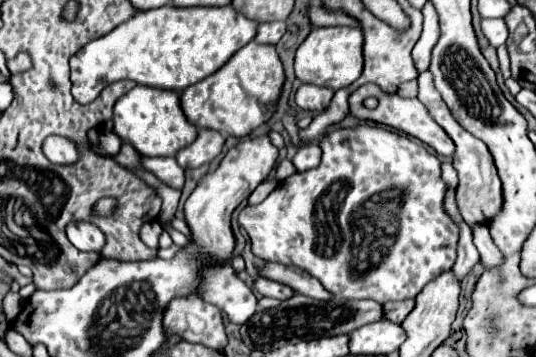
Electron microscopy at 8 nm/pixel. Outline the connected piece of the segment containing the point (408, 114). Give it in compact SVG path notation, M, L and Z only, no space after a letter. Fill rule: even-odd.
M367 83L367 85L359 87L359 89L349 97L349 111L351 111L351 115L357 117L357 119L369 119L369 121L375 121L375 123L383 123L383 125L389 125L389 127L393 127L393 129L397 129L397 131L403 131L403 133L411 135L411 137L417 137L419 141L423 141L423 143L427 143L429 147L433 147L439 155L449 157L452 156L455 151L455 143L449 139L449 135L443 131L443 127L439 127L439 125L433 121L433 117L431 117L429 111L421 105L419 99L403 99L403 97L399 97L399 95L395 95L395 93L393 93L393 95L385 95L385 91L381 91L377 85ZM367 93L379 99L377 109L373 109L373 111L363 107L363 99L367 99Z

